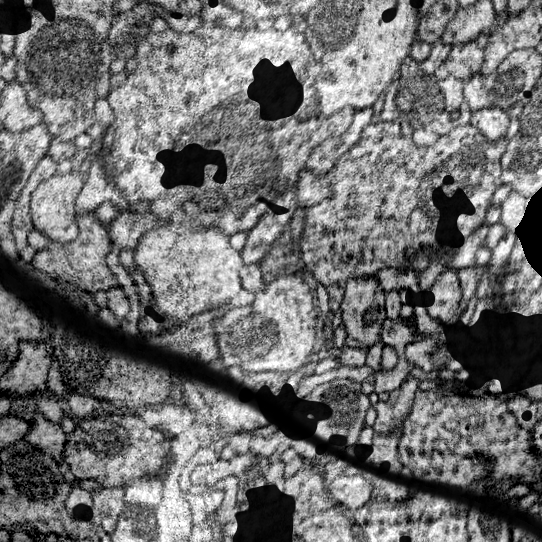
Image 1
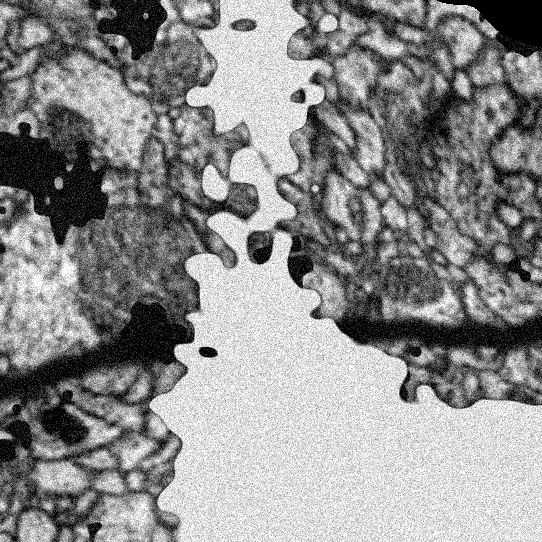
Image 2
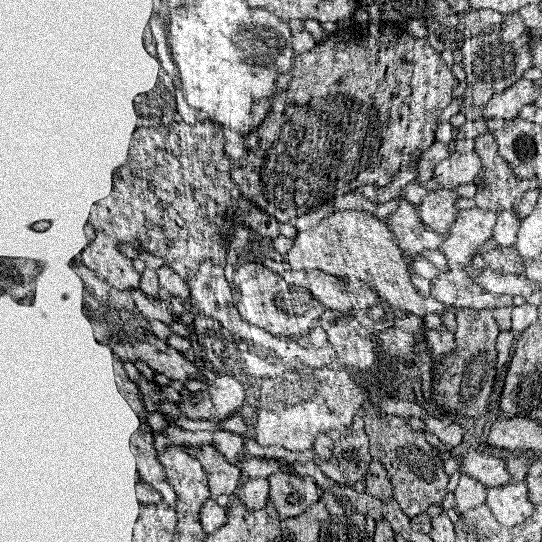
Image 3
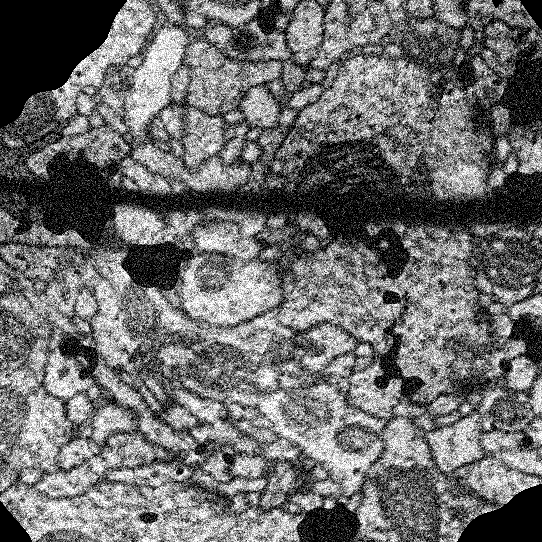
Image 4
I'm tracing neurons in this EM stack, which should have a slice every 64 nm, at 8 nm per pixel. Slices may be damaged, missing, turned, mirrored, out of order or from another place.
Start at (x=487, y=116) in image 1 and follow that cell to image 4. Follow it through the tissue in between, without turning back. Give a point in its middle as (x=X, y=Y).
(x=520, y=372)

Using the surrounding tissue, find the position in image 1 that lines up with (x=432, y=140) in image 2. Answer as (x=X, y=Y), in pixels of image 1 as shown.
(x=448, y=384)

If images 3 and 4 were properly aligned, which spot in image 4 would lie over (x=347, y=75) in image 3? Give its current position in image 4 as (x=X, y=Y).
(x=444, y=147)

